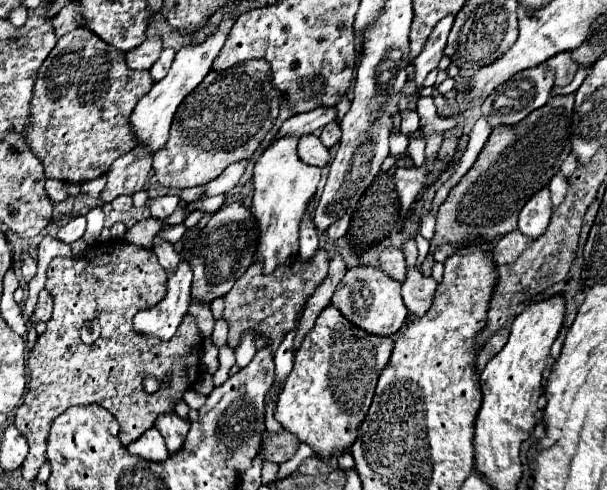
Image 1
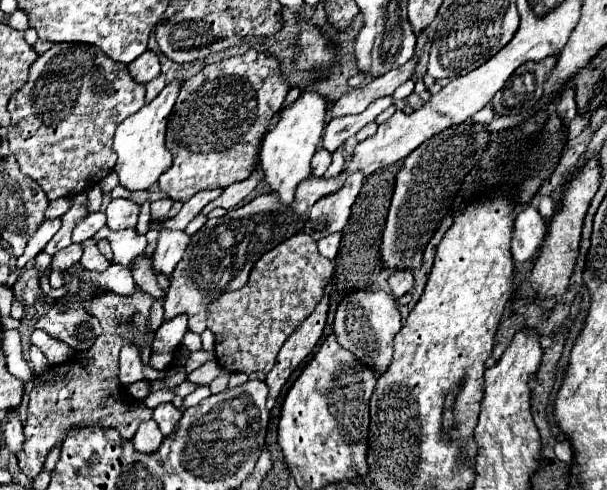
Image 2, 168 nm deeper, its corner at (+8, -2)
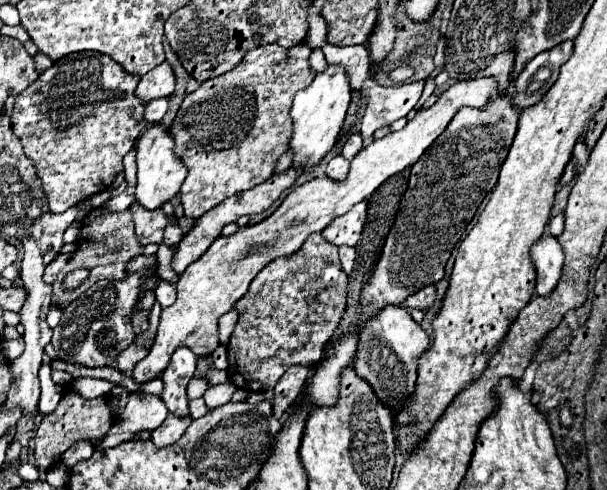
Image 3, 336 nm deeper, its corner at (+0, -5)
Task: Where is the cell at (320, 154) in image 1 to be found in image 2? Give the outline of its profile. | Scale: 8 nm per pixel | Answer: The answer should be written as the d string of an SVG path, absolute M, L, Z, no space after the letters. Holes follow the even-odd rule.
M318 149L316 155L314 155L314 159L312 159L312 173L314 173L316 177L322 177L322 175L326 173L326 169L330 167L330 163L332 163L330 151Z

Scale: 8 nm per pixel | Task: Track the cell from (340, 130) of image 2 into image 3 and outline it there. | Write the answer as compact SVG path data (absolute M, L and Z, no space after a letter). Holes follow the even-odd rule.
M354 132L354 134L350 134L350 136L346 138L346 142L344 142L344 146L342 146L342 156L344 156L346 160L352 160L352 158L360 152L360 148L362 148L362 136L360 136L358 132Z

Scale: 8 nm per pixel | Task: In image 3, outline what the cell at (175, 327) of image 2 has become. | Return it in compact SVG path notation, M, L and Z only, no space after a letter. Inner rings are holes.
M178 346L170 358L170 364L162 372L164 392L160 398L164 400L168 412L178 414L180 418L190 414L186 386L194 376L194 368L196 368L196 354L186 346Z

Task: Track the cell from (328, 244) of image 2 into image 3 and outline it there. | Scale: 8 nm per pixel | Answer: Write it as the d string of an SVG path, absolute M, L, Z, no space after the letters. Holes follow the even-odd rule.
M340 246L338 252L340 252L340 264L342 264L342 270L344 270L346 274L350 274L350 272L352 272L352 266L354 266L356 250L354 250L354 248L348 248L348 246Z

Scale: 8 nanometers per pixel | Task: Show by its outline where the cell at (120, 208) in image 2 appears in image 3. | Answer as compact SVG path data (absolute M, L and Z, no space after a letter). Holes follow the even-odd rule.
M134 202L130 208L130 214L132 214L132 220L134 220L134 230L136 230L136 238L144 244L160 244L162 242L162 234L164 234L164 228L168 224L166 220L166 214L162 212L162 208L156 208L156 210L146 210L142 208L138 202Z

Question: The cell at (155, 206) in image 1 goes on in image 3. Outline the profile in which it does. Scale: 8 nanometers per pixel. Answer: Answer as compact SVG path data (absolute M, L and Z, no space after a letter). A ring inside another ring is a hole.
M160 278L154 292L156 292L156 300L166 308L166 306L170 306L176 300L176 282Z

